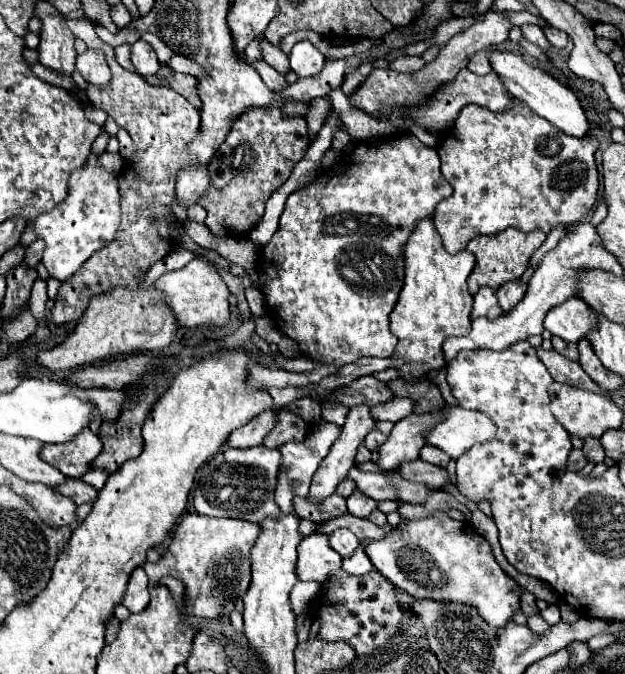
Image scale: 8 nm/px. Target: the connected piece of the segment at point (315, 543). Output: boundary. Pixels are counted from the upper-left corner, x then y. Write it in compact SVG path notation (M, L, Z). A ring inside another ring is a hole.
M314 532L298 544L298 578L322 582L334 568L340 568L342 556L334 552L328 544L328 536Z

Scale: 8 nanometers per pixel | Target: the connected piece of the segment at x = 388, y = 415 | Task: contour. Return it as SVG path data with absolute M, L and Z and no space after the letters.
M392 398L390 402L372 406L370 408L370 416L374 420L398 422L398 420L410 416L412 414L412 408L414 408L414 400L410 400L410 398Z

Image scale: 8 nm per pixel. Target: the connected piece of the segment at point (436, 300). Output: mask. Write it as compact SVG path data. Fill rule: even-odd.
M430 218L418 222L414 234L410 236L406 248L404 248L404 262L406 262L406 278L404 288L400 292L400 298L392 310L390 316L390 332L398 338L398 344L389 358L362 357L358 362L352 362L348 366L342 366L338 374L330 374L320 380L316 386L306 388L276 388L268 390L274 398L274 404L286 406L298 398L310 396L316 392L328 392L336 390L340 386L350 384L352 380L385 371L388 368L398 370L400 378L406 382L418 382L424 380L428 370L440 370L446 366L442 344L448 336L466 336L470 332L470 308L472 308L472 296L466 288L466 278L470 276L474 268L474 256L466 250L452 256L444 250L442 240L434 228L434 222Z

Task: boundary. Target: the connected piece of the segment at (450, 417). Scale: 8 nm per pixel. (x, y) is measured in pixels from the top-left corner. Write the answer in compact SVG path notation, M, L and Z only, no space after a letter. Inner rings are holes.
M446 406L444 420L426 436L428 442L444 450L454 460L474 444L482 444L496 436L496 426L484 412L464 410L460 406Z

